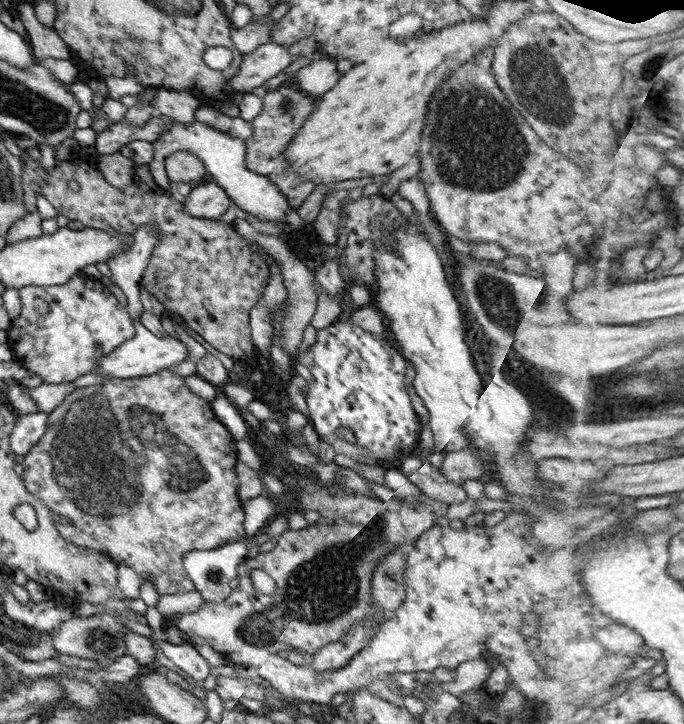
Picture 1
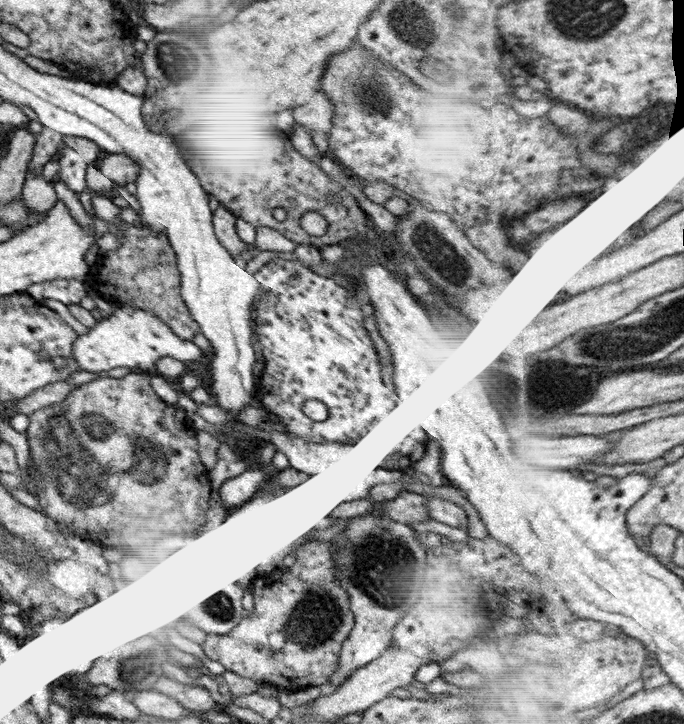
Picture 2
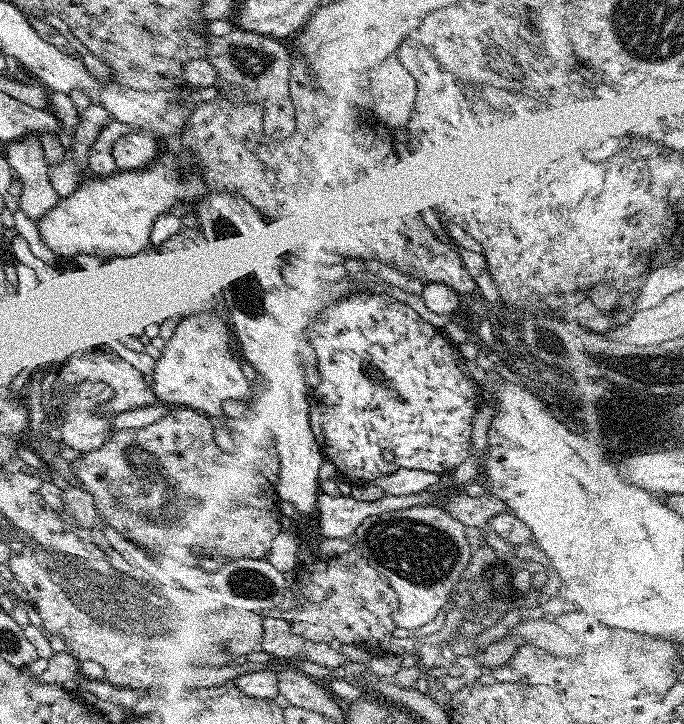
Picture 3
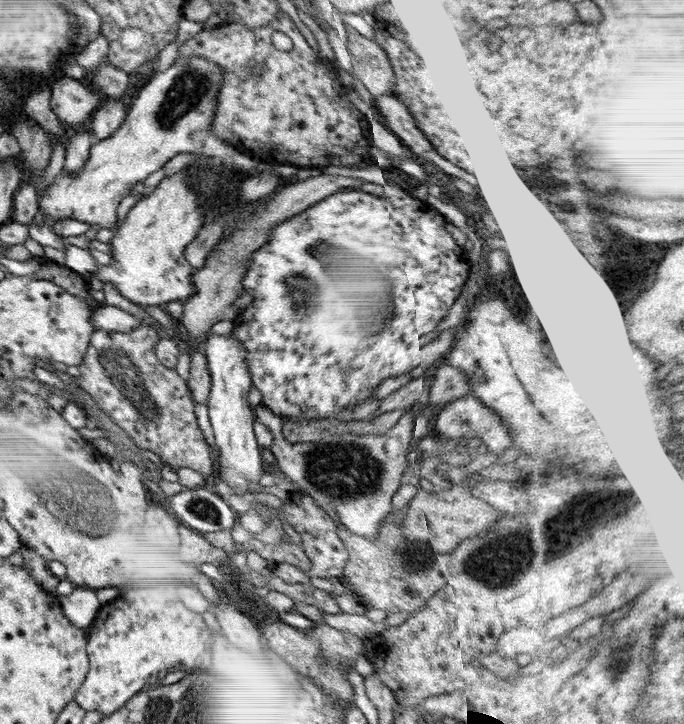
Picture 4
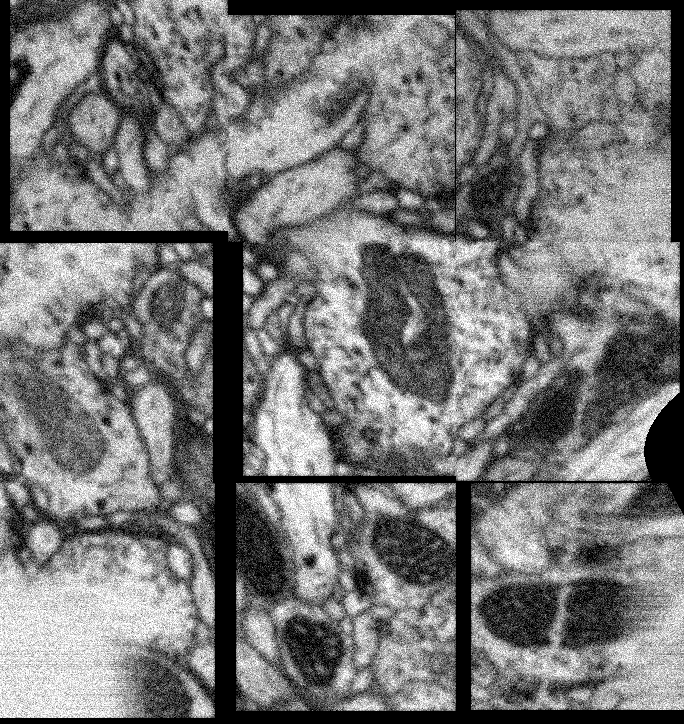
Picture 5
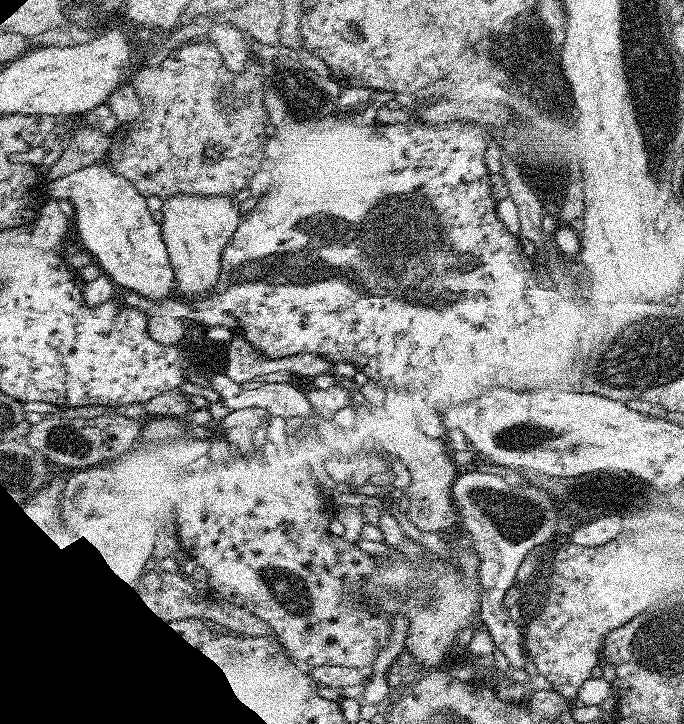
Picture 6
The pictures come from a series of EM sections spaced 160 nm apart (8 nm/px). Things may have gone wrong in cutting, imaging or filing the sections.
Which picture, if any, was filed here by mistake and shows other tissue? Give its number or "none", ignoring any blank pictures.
none

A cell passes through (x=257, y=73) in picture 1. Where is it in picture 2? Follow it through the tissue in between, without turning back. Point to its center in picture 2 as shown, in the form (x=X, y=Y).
(x=178, y=13)

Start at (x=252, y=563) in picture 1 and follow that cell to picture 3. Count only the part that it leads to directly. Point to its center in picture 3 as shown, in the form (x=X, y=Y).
(x=358, y=614)

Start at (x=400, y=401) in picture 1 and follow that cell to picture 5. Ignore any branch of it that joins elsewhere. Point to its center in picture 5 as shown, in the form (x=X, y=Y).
(x=414, y=370)

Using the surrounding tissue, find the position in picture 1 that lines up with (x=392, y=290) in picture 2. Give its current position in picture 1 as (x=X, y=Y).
(x=457, y=355)

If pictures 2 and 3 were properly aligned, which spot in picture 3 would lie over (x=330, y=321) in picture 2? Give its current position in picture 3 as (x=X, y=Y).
(x=412, y=368)

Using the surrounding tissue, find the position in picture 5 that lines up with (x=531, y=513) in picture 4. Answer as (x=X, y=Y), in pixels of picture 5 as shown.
(x=560, y=586)

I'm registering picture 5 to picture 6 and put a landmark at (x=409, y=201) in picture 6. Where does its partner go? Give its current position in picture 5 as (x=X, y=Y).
(x=459, y=332)

